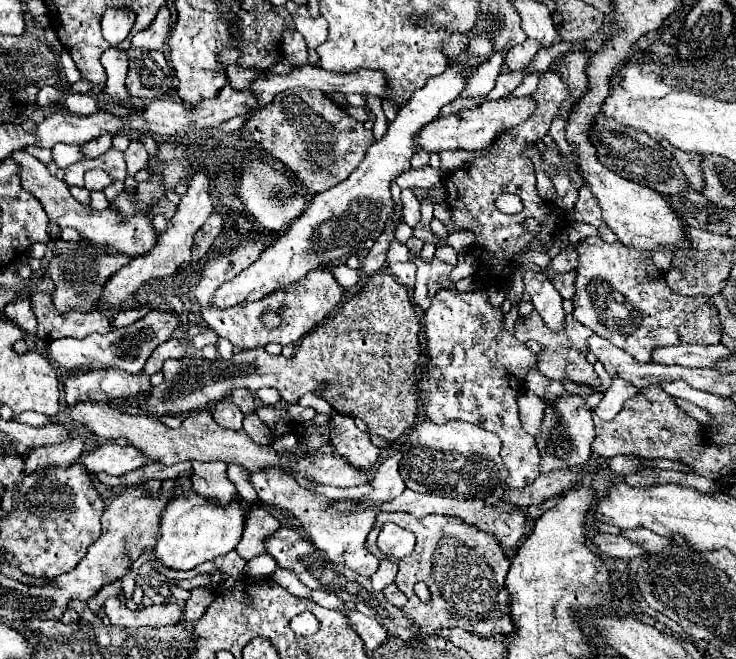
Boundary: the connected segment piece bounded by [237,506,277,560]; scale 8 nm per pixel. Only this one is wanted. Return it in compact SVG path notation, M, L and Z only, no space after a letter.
M259 506L251 510L251 514L247 516L247 524L245 524L245 532L243 538L237 546L237 552L245 558L251 560L257 554L263 554L263 540L267 538L267 534L271 536L277 528L277 518L273 518L267 510L261 510Z

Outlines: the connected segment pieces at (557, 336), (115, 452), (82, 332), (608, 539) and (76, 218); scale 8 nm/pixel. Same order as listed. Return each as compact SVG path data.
M531 312L529 316L521 316L515 324L515 336L521 340L521 342L527 342L527 340L535 340L541 344L541 352L537 354L539 358L539 370L551 378L551 380L573 380L577 384L587 384L595 390L599 390L599 378L597 374L593 372L593 364L587 360L587 354L589 354L589 348L587 348L587 338L591 336L591 328L579 324L571 314L565 316L565 328L563 332L553 332L551 328L543 326L543 320L539 316L539 312Z
M115 442L99 446L83 458L83 464L91 474L107 472L111 476L123 476L131 470L145 466L147 462L149 460L143 456L143 452L139 452L135 446L123 446L121 448Z
M35 292L31 308L37 318L37 338L57 340L63 336L85 338L93 332L107 334L111 332L111 316L99 310L93 312L69 312L67 316L57 314L51 304L51 298L45 292Z
M595 534L593 540L595 548L599 552L603 552L605 556L613 556L613 558L637 558L643 554L643 548L635 542L629 542L623 536L613 536L613 534Z
M15 152L11 154L11 158L21 166L21 186L31 192L33 196L37 196L37 200L43 204L49 220L57 222L59 228L75 228L81 232L81 236L85 236L87 240L99 244L99 246L109 246L113 250L117 250L119 254L127 254L127 256L143 256L147 254L155 244L157 244L157 234L155 228L151 224L151 218L145 214L135 214L135 216L123 216L119 210L115 208L107 208L107 210L93 210L91 206L85 206L81 202L77 202L65 180L51 176L47 166L41 164L37 158L33 158L27 152Z

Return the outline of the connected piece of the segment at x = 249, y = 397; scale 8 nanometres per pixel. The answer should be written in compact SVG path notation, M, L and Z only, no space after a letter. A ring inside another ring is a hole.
M233 390L231 392L233 404L237 404L245 414L253 412L253 394L249 390Z

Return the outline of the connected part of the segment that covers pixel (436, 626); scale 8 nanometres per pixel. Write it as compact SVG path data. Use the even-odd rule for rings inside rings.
M381 512L377 522L375 522L375 528L371 530L369 538L367 538L367 550L376 556L379 560L386 558L384 554L381 554L381 550L377 548L377 536L381 532L381 526L387 524L387 522L393 522L405 530L411 530L415 532L417 536L417 542L415 542L415 550L405 556L403 560L397 560L399 564L399 574L395 578L395 584L397 588L407 596L407 604L401 608L405 612L405 616L415 624L419 626L421 630L441 630L441 628L463 628L463 630L469 630L469 632L475 632L475 634L481 634L481 636L497 636L497 634L511 634L515 631L515 626L511 626L511 616L509 616L509 594L505 590L505 576L509 572L509 562L505 560L503 556L503 550L501 546L497 544L497 540L491 536L491 534L485 534L481 532L479 528L455 518L455 516L437 516L437 514L431 514L431 516L425 516L423 520L411 516L411 514L405 514L405 512ZM415 582L425 582L429 592L431 592L431 600L429 602L421 602L417 598L417 594L413 592L413 586Z

